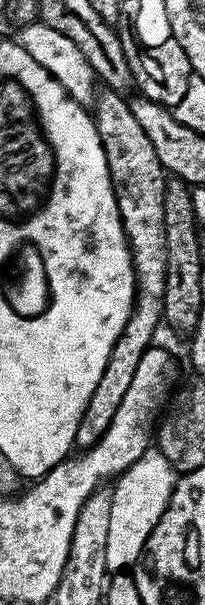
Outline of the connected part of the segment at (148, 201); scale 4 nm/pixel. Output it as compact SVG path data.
M101 90L94 104L94 118L102 149L106 153L106 165L110 169L122 229L132 254L136 300L132 302L132 312L118 341L114 341L114 349L110 349L106 369L102 369L102 377L90 396L90 405L86 405L82 421L78 421L75 446L80 449L94 446L102 433L110 429L110 421L114 421L114 413L118 413L118 405L122 405L122 397L126 397L130 389L134 373L142 361L142 353L153 346L156 326L161 326L164 318L166 293L166 225L162 210L166 178L164 166L158 161L158 153L154 153L154 145L150 145L150 137L146 137L142 125L138 125L131 102L121 92Z

